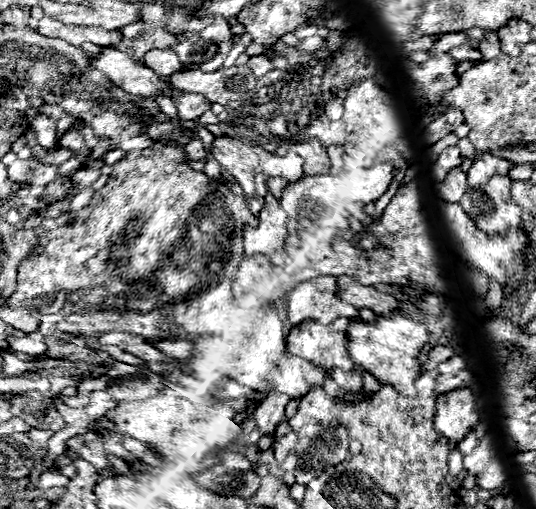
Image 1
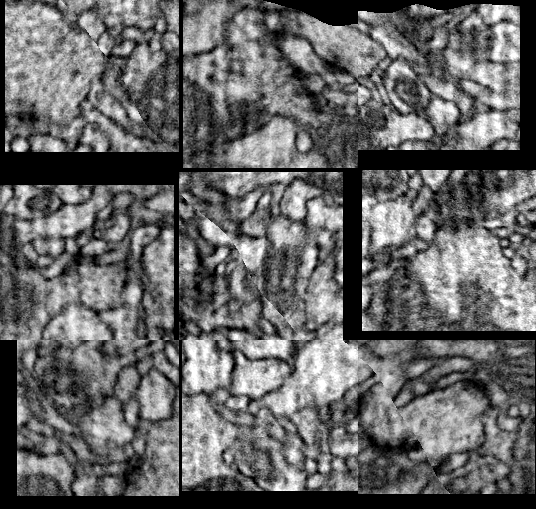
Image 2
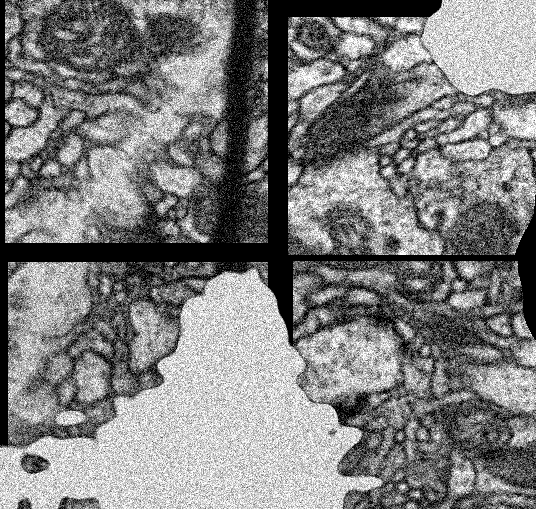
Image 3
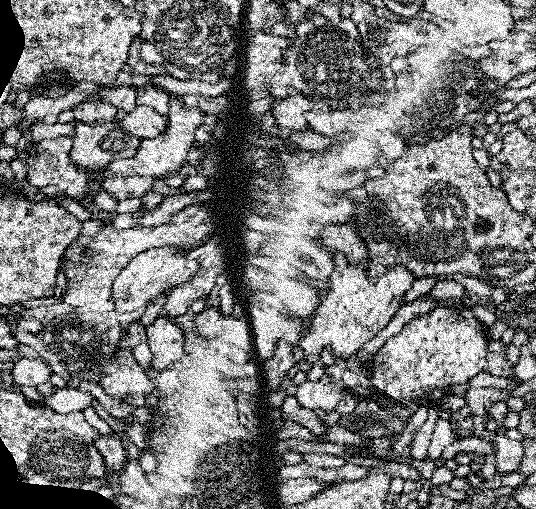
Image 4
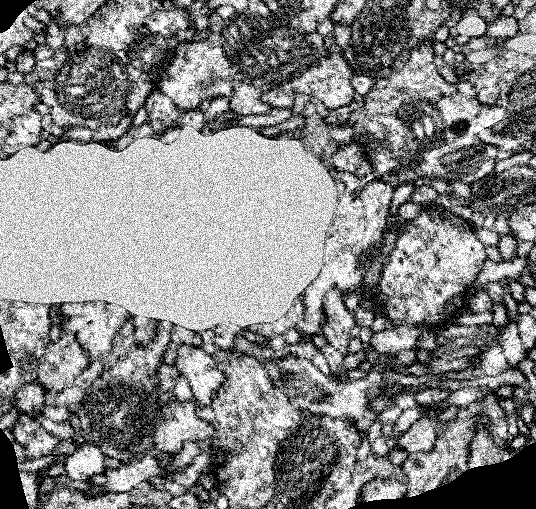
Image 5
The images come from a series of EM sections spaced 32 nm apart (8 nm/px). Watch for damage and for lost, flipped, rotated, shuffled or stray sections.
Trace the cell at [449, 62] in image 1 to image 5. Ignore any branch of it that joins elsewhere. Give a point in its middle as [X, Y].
[106, 68]

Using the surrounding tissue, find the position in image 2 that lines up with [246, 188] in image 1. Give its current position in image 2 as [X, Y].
[375, 252]

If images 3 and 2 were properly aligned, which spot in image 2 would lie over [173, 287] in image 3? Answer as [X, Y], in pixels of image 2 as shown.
[210, 337]

